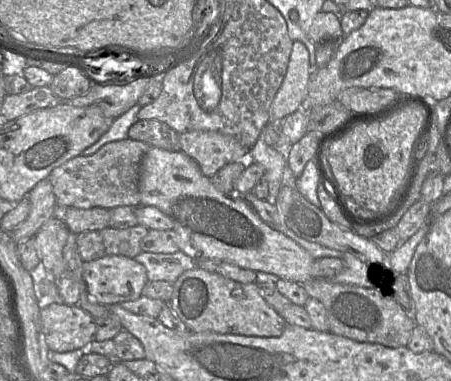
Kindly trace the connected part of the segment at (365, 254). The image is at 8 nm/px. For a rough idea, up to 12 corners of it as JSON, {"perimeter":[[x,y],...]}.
{"perimeter":[[281,186],[275,205],[302,238],[350,253],[378,272],[391,252],[329,220],[297,188]]}

